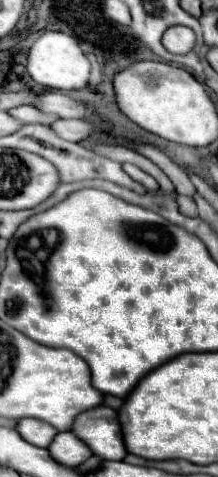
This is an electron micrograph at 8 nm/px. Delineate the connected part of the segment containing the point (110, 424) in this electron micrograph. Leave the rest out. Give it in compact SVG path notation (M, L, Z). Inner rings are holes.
M99 405L81 413L75 419L73 433L81 437L91 447L91 451L103 459L123 461L127 455L119 415L107 405Z

